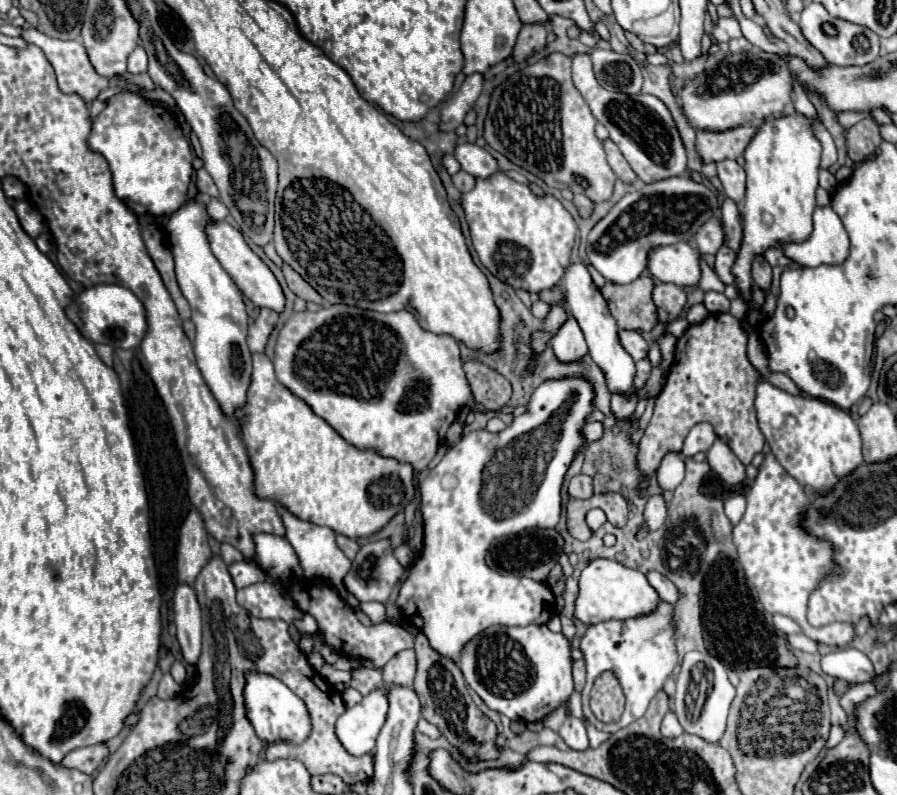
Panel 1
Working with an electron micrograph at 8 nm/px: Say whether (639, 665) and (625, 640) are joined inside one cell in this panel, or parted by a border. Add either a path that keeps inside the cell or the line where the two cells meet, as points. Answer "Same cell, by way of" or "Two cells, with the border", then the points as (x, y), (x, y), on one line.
Same cell, by way of (636, 646)

